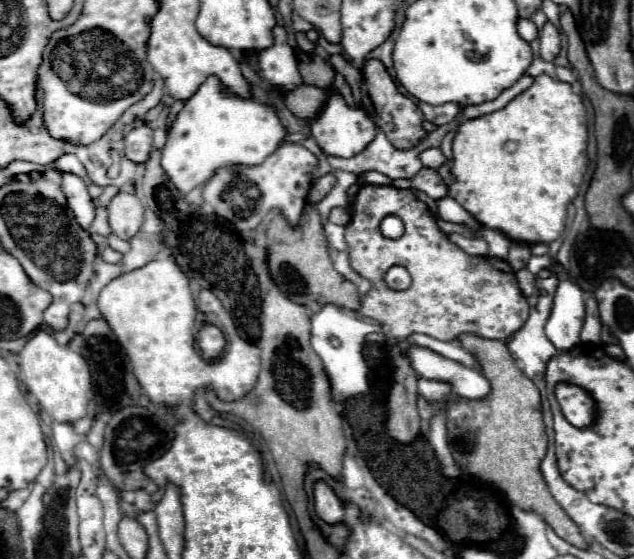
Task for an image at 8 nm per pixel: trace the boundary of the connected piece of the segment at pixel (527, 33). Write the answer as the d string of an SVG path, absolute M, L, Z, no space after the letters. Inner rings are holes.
M519 20L517 30L519 30L519 36L521 36L525 42L531 42L531 40L537 38L537 26L535 26L531 20Z

